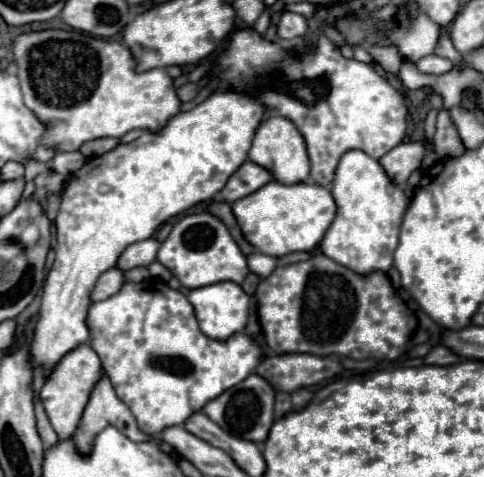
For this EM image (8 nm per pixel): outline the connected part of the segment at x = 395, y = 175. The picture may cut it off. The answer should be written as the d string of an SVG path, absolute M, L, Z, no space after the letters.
M409 141L391 149L387 155L383 155L383 159L379 159L379 163L387 171L393 183L403 185L409 179L409 175L415 169L419 169L423 157L425 157L425 145Z

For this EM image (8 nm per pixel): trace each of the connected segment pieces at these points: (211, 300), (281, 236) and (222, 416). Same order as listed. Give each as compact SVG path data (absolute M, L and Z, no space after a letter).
M221 281L221 283L213 283L213 285L207 285L207 287L193 289L187 295L187 299L195 309L201 331L211 339L221 339L223 341L223 339L231 337L233 333L243 331L245 325L247 325L251 297L241 289L241 285L237 285L233 281Z
M271 181L259 191L233 203L233 215L241 227L243 237L257 251L271 257L283 257L293 251L311 251L323 239L327 227L335 217L335 211L337 207L331 191L309 183L283 185Z
M251 373L247 379L243 379L239 385L227 389L225 393L221 393L217 399L209 401L203 407L203 413L219 423L219 427L223 427L223 431L227 431L229 435L235 435L239 439L247 439L253 443L265 443L269 429L273 425L273 403L275 403L275 389L257 373Z

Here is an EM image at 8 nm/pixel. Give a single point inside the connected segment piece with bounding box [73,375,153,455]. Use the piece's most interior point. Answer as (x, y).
(104, 408)

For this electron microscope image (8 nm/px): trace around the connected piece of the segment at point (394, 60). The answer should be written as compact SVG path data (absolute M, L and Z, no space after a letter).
M369 47L369 53L387 73L397 75L403 63L403 57L399 55L399 51L395 51L395 47Z

